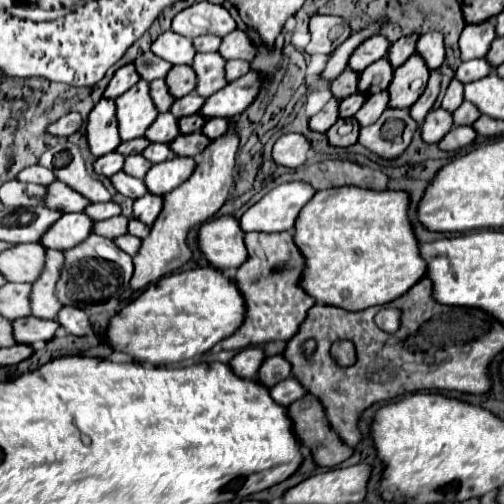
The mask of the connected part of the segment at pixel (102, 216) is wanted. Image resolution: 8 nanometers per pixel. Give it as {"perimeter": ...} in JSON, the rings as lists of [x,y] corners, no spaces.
{"perimeter":[[[114,202],[90,204],[90,206],[86,206],[84,214],[86,214],[92,222],[100,222],[100,220],[106,220],[106,218],[118,216],[118,214],[120,214],[120,206],[118,206],[118,204],[114,204]]]}

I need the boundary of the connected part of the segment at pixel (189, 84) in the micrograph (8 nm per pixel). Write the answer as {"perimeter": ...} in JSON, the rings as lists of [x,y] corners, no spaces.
{"perimeter":[[[172,66],[166,76],[166,84],[174,98],[182,98],[196,88],[196,74],[192,66]]]}

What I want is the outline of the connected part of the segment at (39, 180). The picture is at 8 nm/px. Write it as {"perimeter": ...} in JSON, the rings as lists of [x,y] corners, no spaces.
{"perimeter":[[[34,164],[34,166],[24,168],[24,170],[16,176],[16,180],[20,180],[20,182],[36,182],[36,184],[48,186],[50,182],[54,182],[54,174],[50,174],[50,170],[42,168],[42,166]]]}

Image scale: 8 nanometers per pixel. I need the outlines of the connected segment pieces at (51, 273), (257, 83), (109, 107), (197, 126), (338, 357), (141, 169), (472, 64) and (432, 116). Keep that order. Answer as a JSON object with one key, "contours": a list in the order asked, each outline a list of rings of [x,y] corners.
{"contours":[[[[46,250],[46,266],[42,274],[32,282],[30,290],[30,316],[52,320],[62,308],[58,298],[54,298],[54,286],[58,282],[58,270],[62,268],[64,254],[60,250]]],[[[250,70],[246,76],[226,84],[222,90],[212,94],[200,114],[210,120],[210,118],[234,118],[240,116],[258,96],[262,88],[262,76],[254,70]]],[[[102,98],[92,112],[88,114],[86,124],[86,138],[90,152],[98,158],[106,152],[114,152],[120,144],[118,136],[118,120],[116,120],[116,104],[114,100]]],[[[200,114],[180,118],[180,120],[178,120],[180,134],[192,134],[192,132],[198,132],[198,130],[202,130],[202,124],[204,124],[204,122],[206,122],[206,120],[204,120]]],[[[340,340],[334,342],[330,348],[330,354],[336,362],[356,362],[356,354],[354,354],[354,344],[348,340]]],[[[136,154],[136,156],[128,156],[124,160],[124,172],[134,176],[134,178],[144,178],[146,176],[146,170],[150,170],[152,164],[146,162],[146,158],[142,158],[142,154]]],[[[478,58],[478,60],[470,60],[470,62],[462,62],[456,70],[456,78],[462,82],[462,84],[468,84],[472,80],[478,80],[482,76],[486,76],[490,72],[490,66],[486,64],[484,58]]],[[[438,108],[438,110],[430,110],[430,114],[426,116],[424,124],[422,124],[422,138],[428,144],[436,144],[438,140],[442,140],[442,136],[448,134],[448,130],[452,128],[452,114]]]]}

